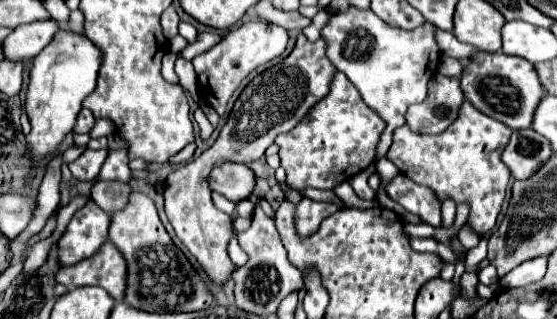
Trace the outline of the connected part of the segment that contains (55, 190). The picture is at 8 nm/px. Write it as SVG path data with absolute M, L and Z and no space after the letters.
M61 154L53 156L46 171L39 187L38 206L33 212L28 227L16 238L18 241L26 242L40 233L60 202Z

